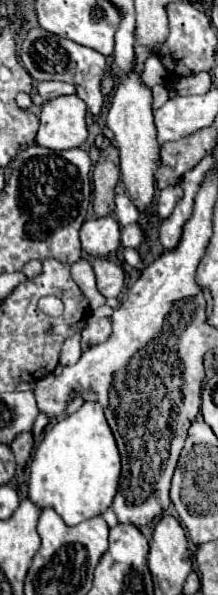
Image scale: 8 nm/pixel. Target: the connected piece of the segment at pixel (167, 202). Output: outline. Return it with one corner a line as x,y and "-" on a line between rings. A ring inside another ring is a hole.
171,185
171,187
167,187
167,189
163,189
163,191
159,193
159,201
157,201
159,221
167,219
167,217
173,213
173,209
175,209
175,205
179,203
181,197
183,197
183,189
181,189
179,185

